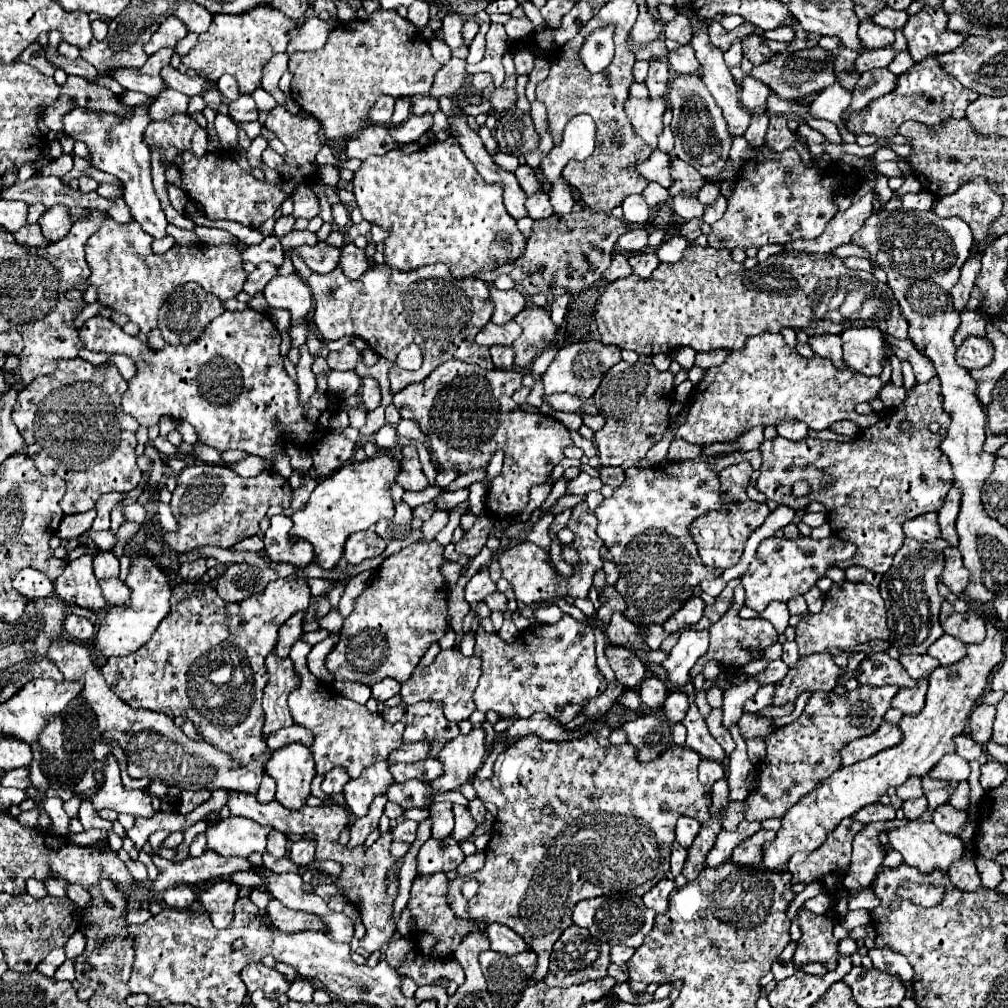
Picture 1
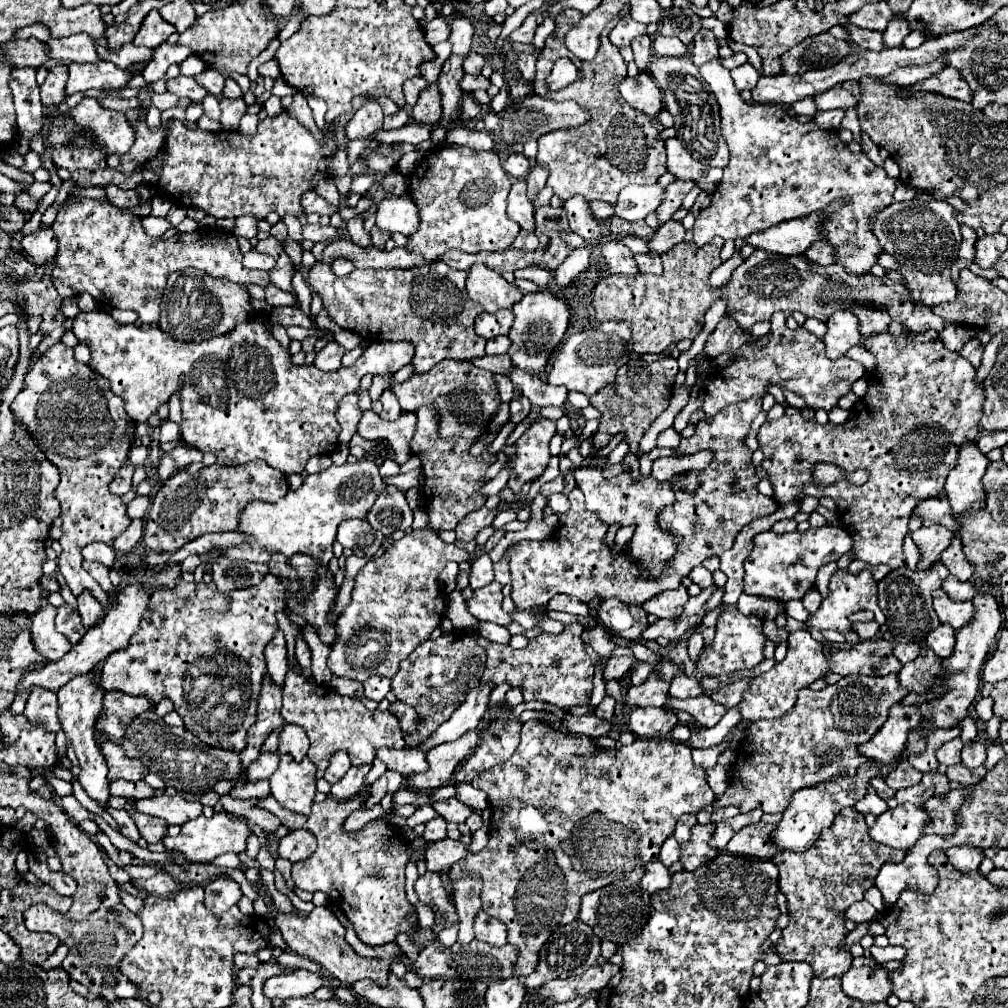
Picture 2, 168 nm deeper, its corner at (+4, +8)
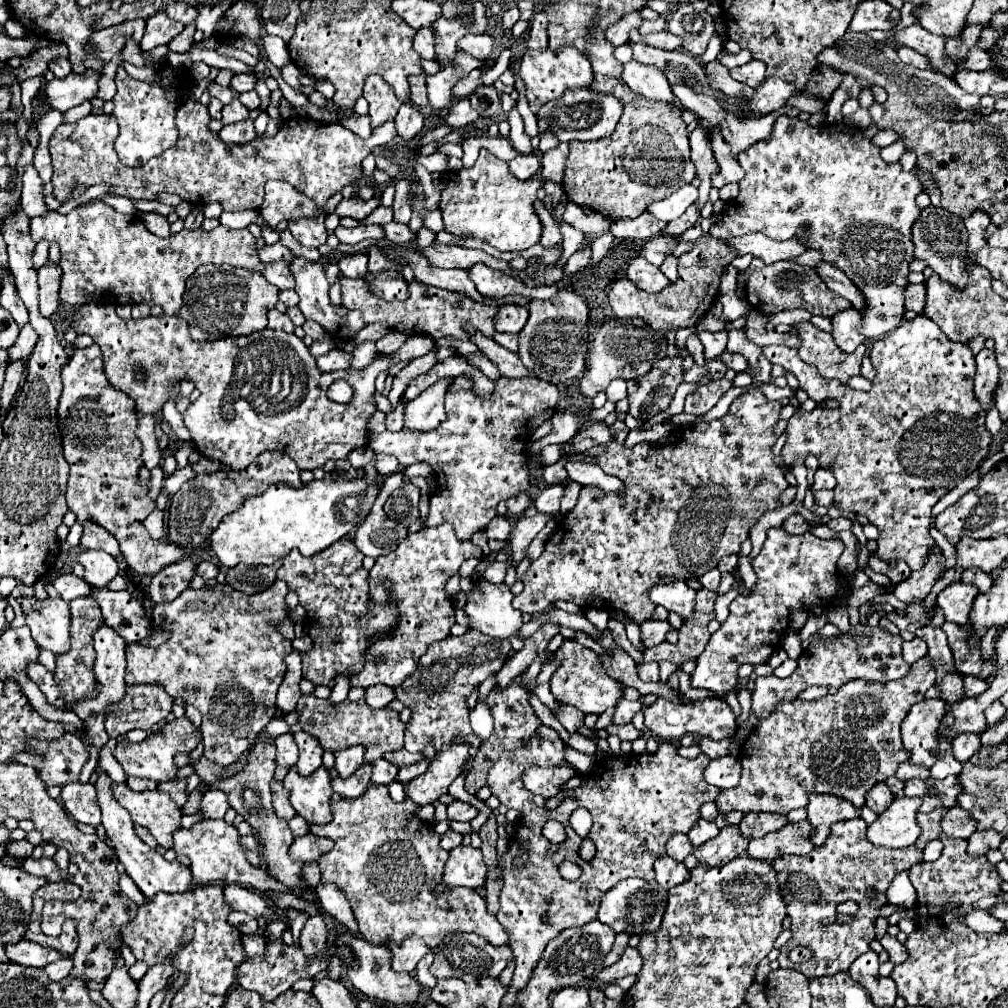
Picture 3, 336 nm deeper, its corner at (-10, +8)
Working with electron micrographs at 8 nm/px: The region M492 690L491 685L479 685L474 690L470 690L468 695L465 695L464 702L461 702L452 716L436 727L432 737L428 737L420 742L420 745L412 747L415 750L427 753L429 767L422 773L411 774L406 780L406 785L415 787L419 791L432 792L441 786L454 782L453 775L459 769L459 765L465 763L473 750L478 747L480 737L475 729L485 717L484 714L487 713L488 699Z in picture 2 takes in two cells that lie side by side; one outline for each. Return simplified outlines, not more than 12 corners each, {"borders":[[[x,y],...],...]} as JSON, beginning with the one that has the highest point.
{"borders":[[[491,685],[465,695],[432,737],[413,746],[428,753],[475,730],[489,706]],[[476,730],[427,753],[428,770],[406,785],[432,792],[454,782],[478,747]]]}

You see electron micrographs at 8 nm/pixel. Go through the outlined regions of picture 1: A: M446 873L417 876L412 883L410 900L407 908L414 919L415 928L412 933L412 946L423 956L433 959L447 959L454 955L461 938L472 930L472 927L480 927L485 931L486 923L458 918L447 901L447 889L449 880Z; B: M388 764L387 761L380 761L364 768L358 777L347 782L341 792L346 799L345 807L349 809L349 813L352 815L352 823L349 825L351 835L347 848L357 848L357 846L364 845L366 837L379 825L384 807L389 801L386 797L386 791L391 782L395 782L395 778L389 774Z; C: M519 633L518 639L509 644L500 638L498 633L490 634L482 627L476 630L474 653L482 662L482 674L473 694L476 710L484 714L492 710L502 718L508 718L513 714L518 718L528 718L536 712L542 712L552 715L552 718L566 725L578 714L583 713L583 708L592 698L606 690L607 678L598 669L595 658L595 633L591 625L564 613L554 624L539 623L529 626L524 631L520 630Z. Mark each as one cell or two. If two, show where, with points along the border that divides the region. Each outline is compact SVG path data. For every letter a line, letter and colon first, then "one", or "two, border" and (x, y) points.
A: one
B: two, border (385, 794), (380, 793), (377, 795), (371, 801), (364, 815), (352, 818)
C: one

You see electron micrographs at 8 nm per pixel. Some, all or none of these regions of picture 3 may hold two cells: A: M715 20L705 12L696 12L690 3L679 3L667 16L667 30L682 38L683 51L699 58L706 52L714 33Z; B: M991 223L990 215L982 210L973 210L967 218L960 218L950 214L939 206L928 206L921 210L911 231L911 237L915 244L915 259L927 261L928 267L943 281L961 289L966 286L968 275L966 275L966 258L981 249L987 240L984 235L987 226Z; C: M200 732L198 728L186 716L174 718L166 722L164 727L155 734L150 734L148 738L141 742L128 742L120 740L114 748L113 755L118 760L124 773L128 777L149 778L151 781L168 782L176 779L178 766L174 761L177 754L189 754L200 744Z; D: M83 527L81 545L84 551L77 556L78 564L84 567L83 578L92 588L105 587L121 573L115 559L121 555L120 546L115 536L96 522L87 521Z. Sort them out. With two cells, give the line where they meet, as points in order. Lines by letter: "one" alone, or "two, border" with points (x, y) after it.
A: one
B: two, border (963, 219), (963, 225), (967, 231), (966, 252), (968, 254)
C: one
D: two, border (84, 549), (102, 549), (114, 557)

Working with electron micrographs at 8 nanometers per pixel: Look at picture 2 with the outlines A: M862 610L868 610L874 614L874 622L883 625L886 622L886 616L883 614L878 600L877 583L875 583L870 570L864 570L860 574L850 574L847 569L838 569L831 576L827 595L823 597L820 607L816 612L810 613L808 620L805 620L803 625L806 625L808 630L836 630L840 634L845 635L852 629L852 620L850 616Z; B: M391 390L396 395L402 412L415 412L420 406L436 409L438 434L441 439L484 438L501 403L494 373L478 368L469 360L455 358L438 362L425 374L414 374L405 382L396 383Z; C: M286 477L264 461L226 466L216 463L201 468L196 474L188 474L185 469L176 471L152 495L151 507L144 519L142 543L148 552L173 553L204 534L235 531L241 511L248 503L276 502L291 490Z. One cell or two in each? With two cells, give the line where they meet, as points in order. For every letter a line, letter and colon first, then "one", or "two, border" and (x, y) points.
A: one
B: one
C: one

